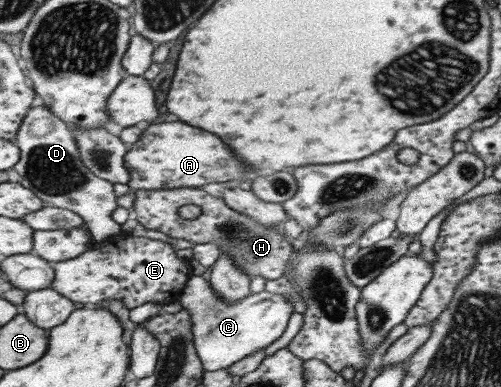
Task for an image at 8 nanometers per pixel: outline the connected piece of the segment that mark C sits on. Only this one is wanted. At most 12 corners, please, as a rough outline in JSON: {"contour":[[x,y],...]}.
{"contour":[[191,275],[192,313],[206,371],[230,368],[286,332],[282,294],[228,302]]}

